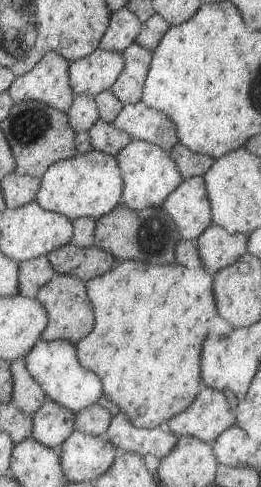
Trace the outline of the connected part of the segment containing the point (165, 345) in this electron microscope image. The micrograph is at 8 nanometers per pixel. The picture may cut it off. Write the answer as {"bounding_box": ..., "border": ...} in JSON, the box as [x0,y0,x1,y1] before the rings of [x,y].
{"bounding_box":[74,261,217,428],"border":[[[121,261],[110,272],[85,282],[86,294],[94,312],[94,328],[74,345],[78,363],[85,370],[94,372],[100,380],[104,396],[126,414],[135,428],[158,427],[162,421],[168,421],[186,410],[199,392],[200,346],[208,332],[208,320],[217,314],[213,280],[213,274],[202,267],[189,269],[178,263]]]}

